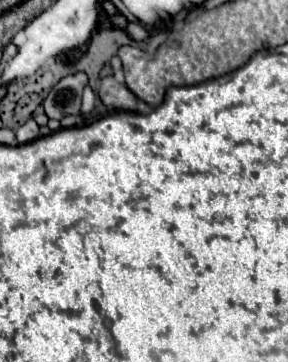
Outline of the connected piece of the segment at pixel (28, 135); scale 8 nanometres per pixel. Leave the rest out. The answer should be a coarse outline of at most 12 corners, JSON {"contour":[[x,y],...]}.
{"contour":[[34,119],[16,129],[18,143],[30,143],[40,137]]}

